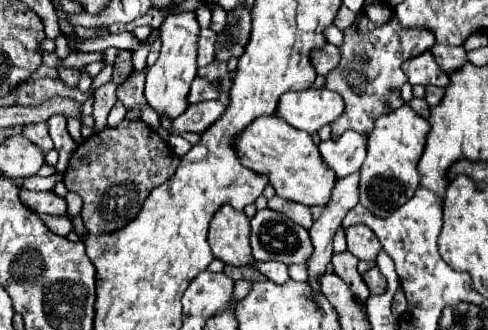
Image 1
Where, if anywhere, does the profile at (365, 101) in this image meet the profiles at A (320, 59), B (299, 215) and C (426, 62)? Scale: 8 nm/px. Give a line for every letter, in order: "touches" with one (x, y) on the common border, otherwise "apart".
A: touches (338, 62)
B: apart
C: touches (406, 60)

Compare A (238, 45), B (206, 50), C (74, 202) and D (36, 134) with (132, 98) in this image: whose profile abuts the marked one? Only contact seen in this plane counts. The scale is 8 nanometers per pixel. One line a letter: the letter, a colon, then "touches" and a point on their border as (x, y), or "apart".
A: apart
B: apart
C: apart
D: apart

